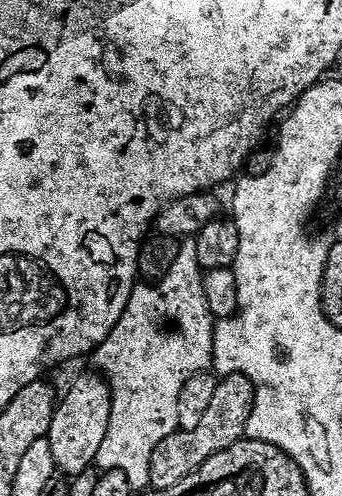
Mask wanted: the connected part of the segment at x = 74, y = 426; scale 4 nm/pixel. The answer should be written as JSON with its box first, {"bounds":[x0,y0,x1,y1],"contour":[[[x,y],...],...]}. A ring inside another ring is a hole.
{"bounds":[47,375,111,478],"contour":[[[92,375],[75,377],[65,396],[63,392],[53,409],[47,437],[51,446],[51,458],[54,469],[69,478],[90,471],[99,454],[99,446],[103,446],[103,434],[107,434],[107,422],[111,414],[109,384],[104,376]]]}

